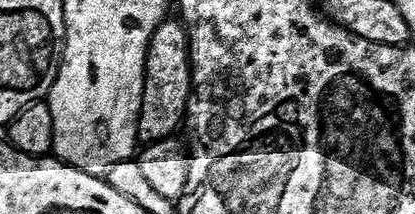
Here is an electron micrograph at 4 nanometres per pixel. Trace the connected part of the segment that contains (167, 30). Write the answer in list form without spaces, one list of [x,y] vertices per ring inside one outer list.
[[[167,19],[152,31],[146,52],[142,81],[142,102],[138,112],[138,140],[142,143],[164,141],[184,125],[186,104],[190,98],[190,34],[181,20]]]

